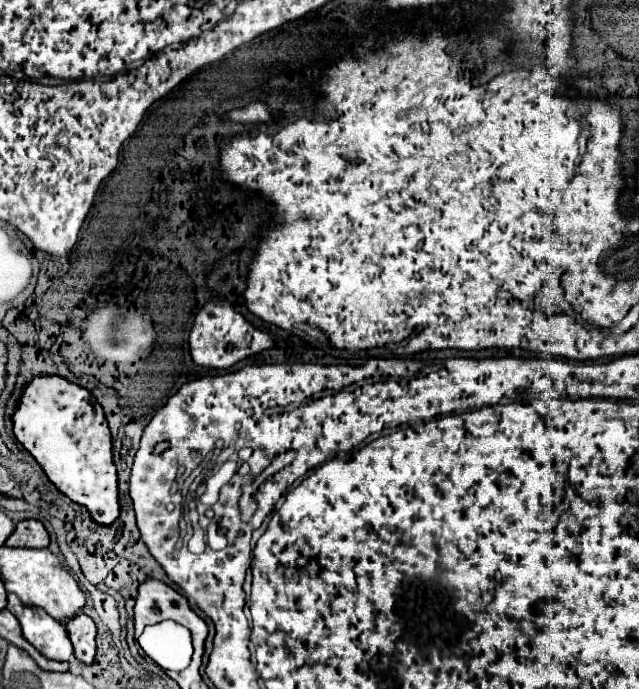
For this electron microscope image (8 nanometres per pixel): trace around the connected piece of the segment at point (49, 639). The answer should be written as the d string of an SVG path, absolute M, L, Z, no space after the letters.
M8 593L8 611L16 615L24 637L48 659L68 661L74 653L66 627L52 619L40 607L22 605L14 593Z

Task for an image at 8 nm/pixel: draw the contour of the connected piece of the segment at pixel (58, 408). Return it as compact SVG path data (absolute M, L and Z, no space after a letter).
M36 375L22 389L12 425L16 439L38 461L48 479L74 503L84 505L96 523L110 525L120 515L110 429L100 403L88 389L60 375Z

